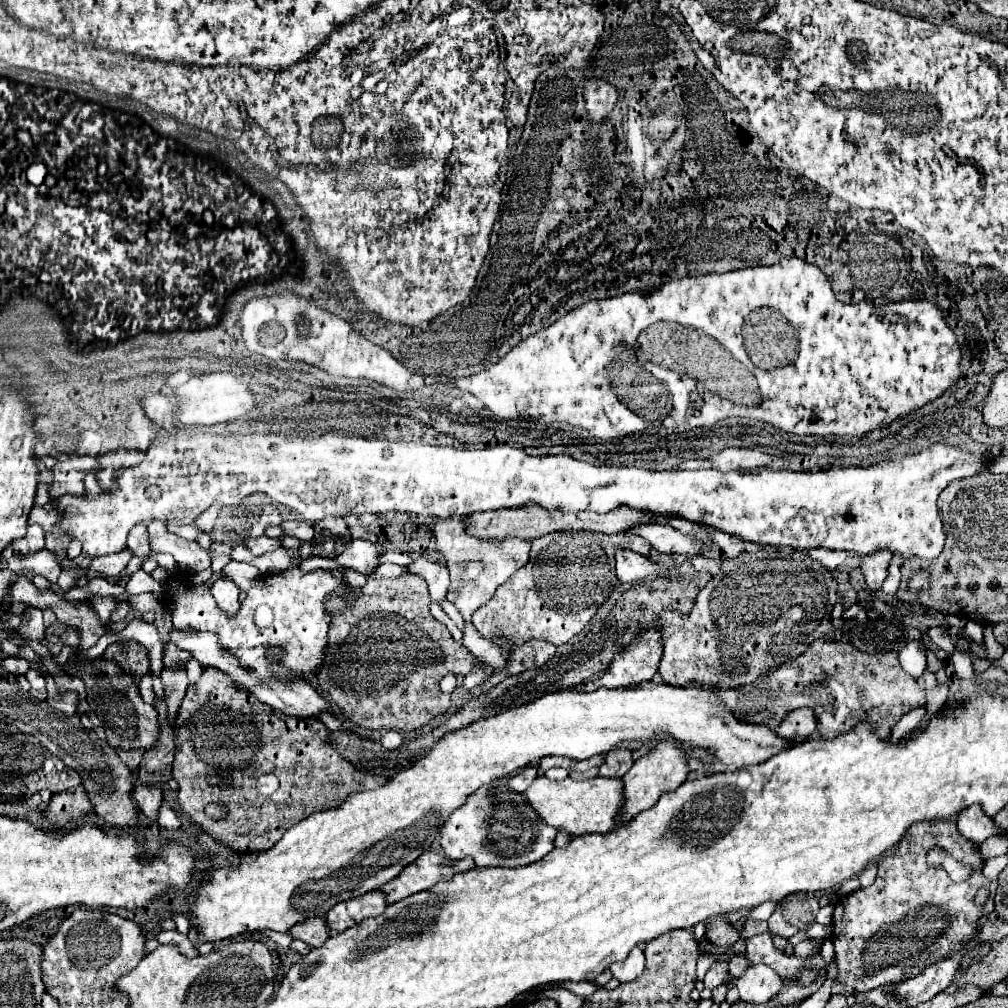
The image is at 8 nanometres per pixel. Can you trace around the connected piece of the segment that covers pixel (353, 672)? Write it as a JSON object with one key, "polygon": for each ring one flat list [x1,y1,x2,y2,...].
{"polygon":[[407,573,397,579,373,579,367,581,365,587,351,587,351,591,357,597,353,603,335,593,325,599,325,609,331,617,329,643,325,647,325,659,317,669,321,691,329,695,351,725,363,729,415,731,451,709,451,695,439,689,443,675,467,675,473,667,487,667,467,647,455,641,449,629,431,615,427,581,421,575]]}

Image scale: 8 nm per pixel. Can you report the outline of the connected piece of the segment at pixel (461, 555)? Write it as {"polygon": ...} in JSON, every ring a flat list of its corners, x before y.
{"polygon":[[447,517,439,519,431,525,431,531,437,537,437,551,443,555,447,569,451,573,451,587,447,599,459,609,465,621,471,619,473,611,489,597,493,597,497,585,505,583,517,569,521,569,529,561,531,541,517,537,503,539,479,539,465,531,465,517]]}

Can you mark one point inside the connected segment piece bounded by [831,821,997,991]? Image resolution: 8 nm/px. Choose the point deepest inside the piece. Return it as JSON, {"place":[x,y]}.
{"place":[913,915]}

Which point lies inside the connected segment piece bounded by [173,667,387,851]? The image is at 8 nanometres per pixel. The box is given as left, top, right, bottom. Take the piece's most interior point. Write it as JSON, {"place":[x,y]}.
{"place":[289,770]}

